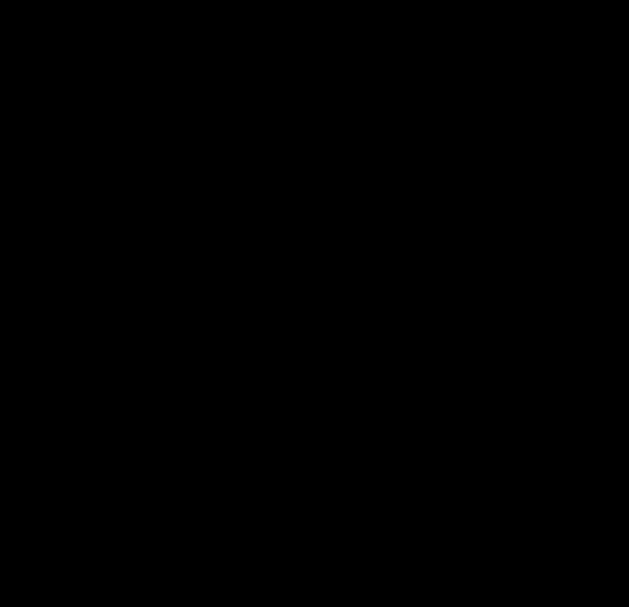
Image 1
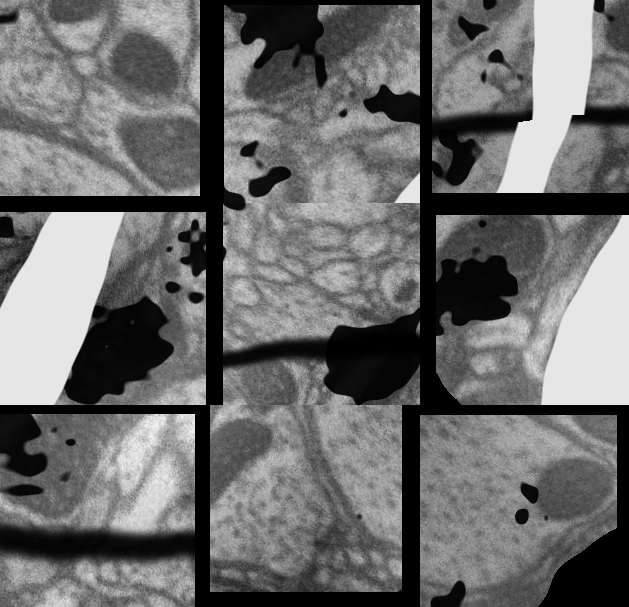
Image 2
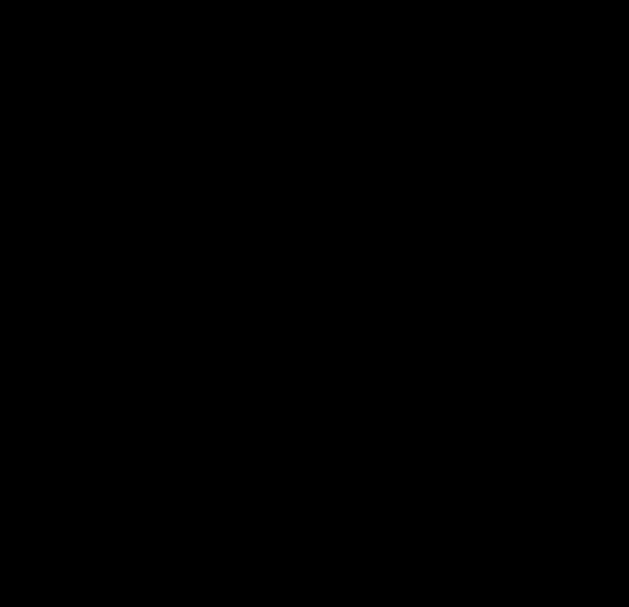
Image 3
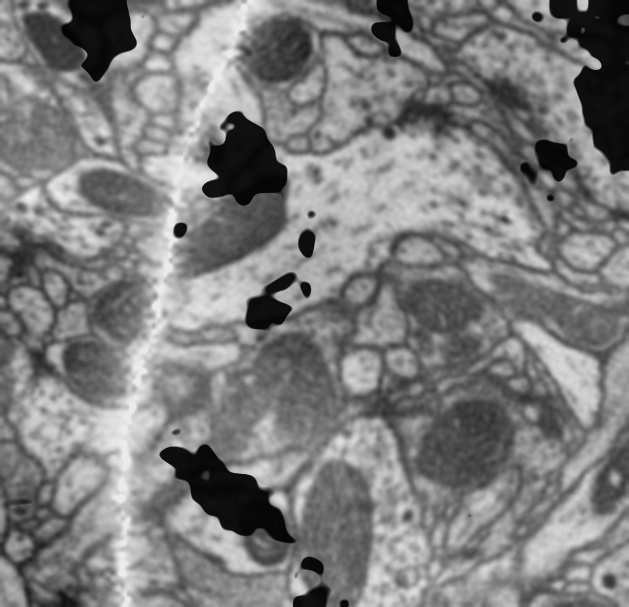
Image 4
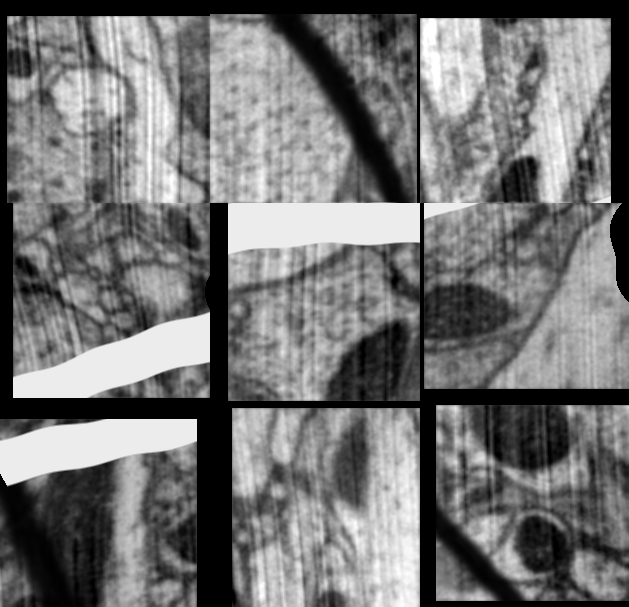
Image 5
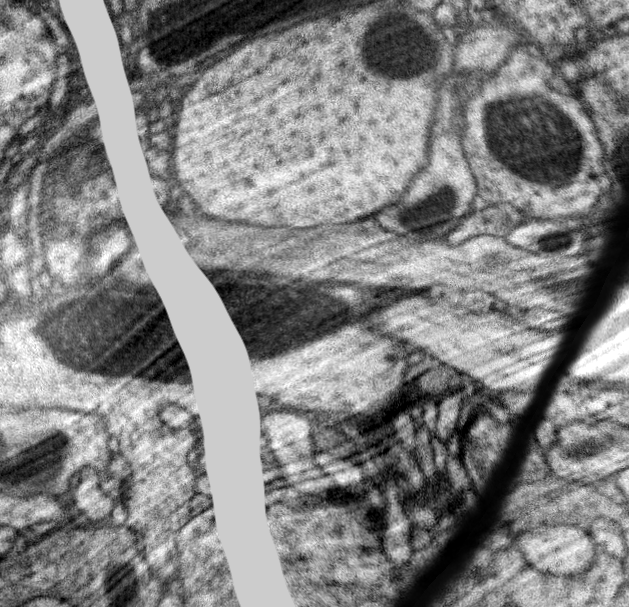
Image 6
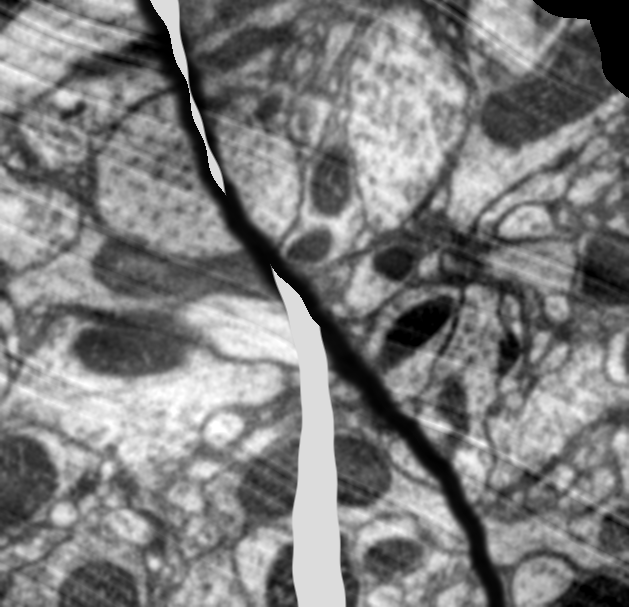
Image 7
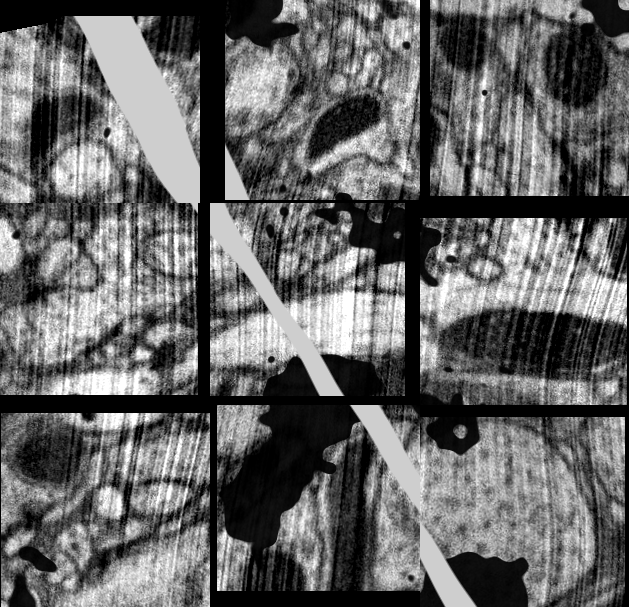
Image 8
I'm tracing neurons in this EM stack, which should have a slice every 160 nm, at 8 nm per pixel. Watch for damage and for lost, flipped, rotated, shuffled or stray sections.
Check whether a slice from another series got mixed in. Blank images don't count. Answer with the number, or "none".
4

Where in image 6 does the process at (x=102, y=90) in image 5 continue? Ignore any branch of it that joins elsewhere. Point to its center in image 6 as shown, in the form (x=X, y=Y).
(x=564, y=550)

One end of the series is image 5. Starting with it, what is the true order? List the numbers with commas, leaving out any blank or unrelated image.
5, 2, 6, 8, 7

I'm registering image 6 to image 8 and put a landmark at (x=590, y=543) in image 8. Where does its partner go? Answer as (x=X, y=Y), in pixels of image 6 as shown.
(x=185, y=109)

